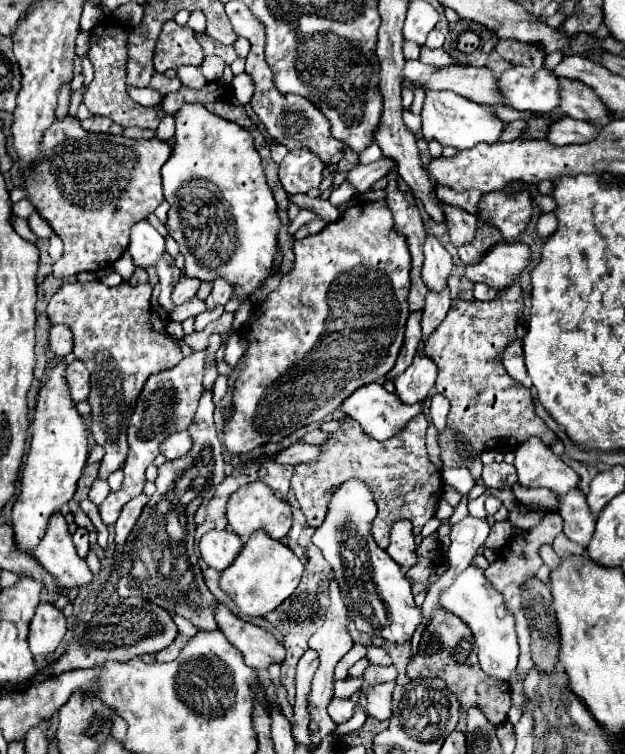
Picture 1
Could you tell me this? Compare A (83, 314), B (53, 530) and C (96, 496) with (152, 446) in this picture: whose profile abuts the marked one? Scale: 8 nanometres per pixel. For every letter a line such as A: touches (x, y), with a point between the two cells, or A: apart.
A: touches (135, 404)
B: apart
C: touches (104, 499)

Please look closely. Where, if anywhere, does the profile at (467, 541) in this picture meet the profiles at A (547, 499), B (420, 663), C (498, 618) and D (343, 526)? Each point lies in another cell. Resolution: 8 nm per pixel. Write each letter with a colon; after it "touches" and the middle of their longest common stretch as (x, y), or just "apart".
A: apart
B: touches (422, 632)
C: touches (450, 584)
D: touches (418, 626)

